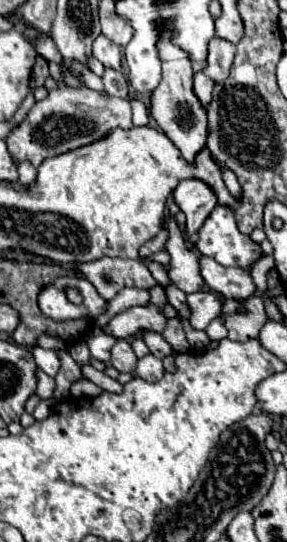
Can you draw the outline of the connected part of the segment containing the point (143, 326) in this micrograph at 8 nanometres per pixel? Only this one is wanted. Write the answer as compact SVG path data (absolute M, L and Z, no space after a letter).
M154 286L150 290L148 306L136 306L122 314L116 314L102 328L102 332L114 336L116 340L130 340L134 336L140 336L142 332L160 332L162 326L166 326L166 318L162 314L164 302L166 302L164 288Z

